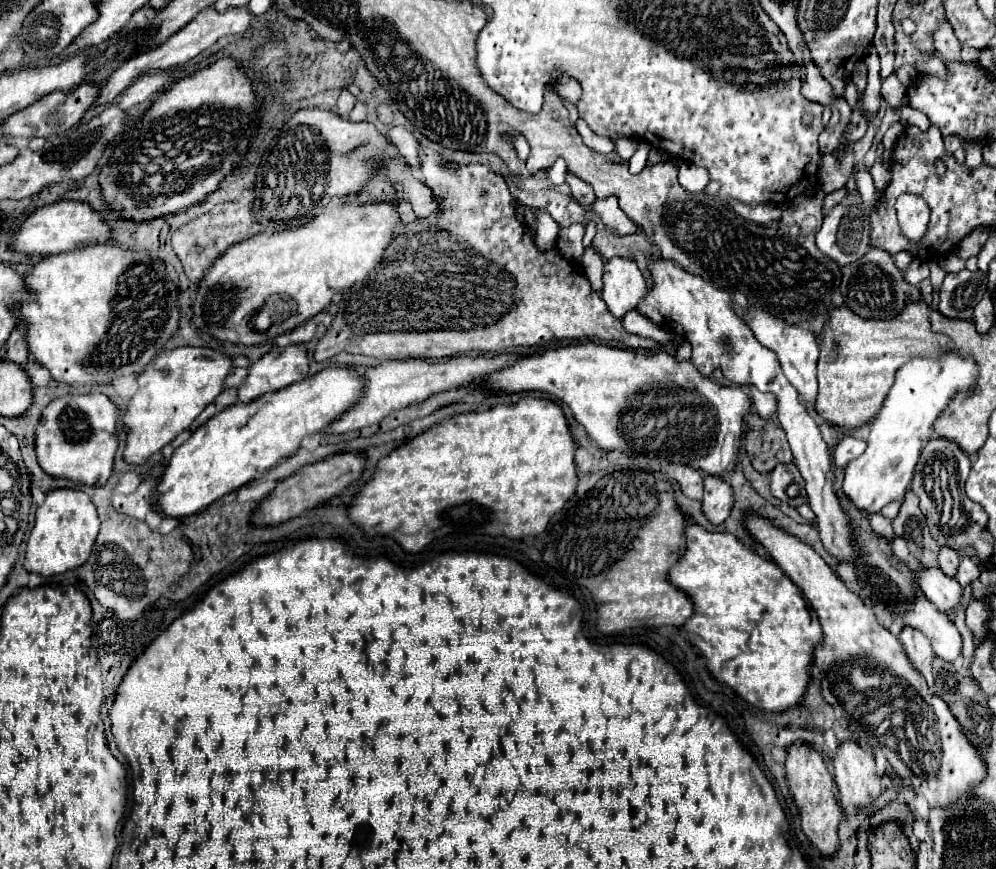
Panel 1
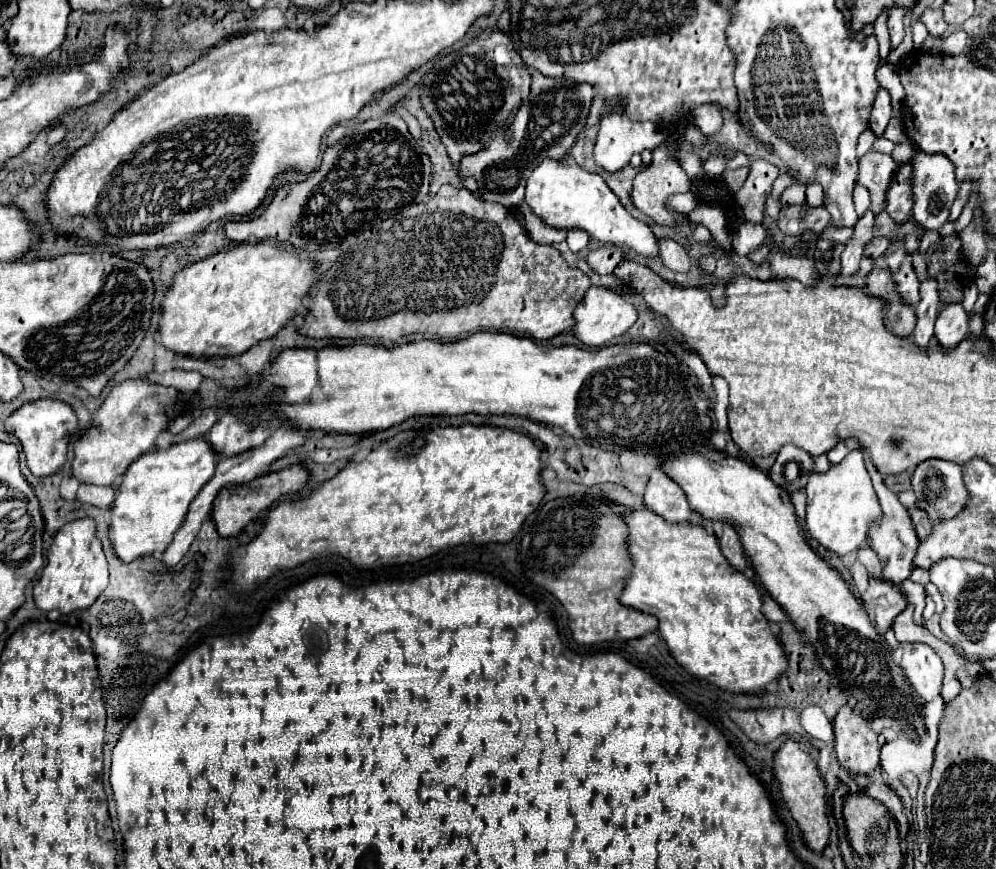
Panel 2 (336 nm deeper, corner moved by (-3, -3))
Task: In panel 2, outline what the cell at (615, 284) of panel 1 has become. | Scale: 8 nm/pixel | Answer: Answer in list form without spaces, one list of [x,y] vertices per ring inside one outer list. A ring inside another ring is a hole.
[[[591,286],[583,300],[579,302],[579,306],[573,312],[575,316],[575,336],[587,344],[587,346],[603,346],[607,342],[611,342],[613,338],[623,336],[637,320],[637,308],[617,290],[613,288],[605,288],[605,286]]]

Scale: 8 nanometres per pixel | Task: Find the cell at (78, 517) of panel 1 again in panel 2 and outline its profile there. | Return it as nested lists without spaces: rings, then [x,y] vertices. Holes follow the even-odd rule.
[[[79,518],[67,522],[53,538],[53,544],[47,552],[47,564],[41,572],[41,578],[33,584],[33,598],[37,608],[61,610],[63,614],[77,608],[89,608],[97,596],[105,590],[107,578],[107,560],[103,554],[103,544],[97,538],[97,526],[93,518]]]

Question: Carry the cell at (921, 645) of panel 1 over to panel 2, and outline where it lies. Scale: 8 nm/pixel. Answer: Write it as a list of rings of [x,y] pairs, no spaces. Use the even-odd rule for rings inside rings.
[[[903,644],[899,666],[923,702],[931,702],[941,692],[943,664],[927,644]]]

